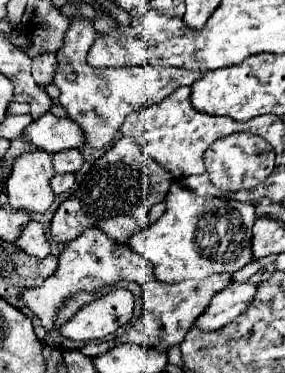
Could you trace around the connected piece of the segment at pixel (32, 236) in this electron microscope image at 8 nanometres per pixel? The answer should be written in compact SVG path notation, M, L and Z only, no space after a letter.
M32 220L22 236L16 240L16 246L22 248L24 252L28 252L30 256L36 256L36 258L46 258L50 254L50 240L48 240L48 234L44 230L44 226L36 220Z

